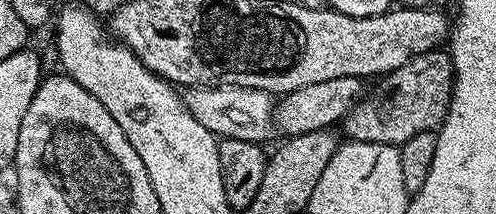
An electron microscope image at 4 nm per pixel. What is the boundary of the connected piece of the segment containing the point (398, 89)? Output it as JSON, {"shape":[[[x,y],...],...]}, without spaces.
{"shape":[[[442,48],[430,49],[428,53],[417,55],[409,59],[409,63],[386,74],[381,84],[383,84],[383,89],[373,94],[372,97],[364,96],[359,104],[347,112],[347,116],[341,122],[341,129],[344,129],[348,133],[346,136],[353,141],[372,141],[400,147],[421,132],[438,130],[446,119],[451,106],[451,88],[455,85],[455,68],[451,62],[451,54]]]}

